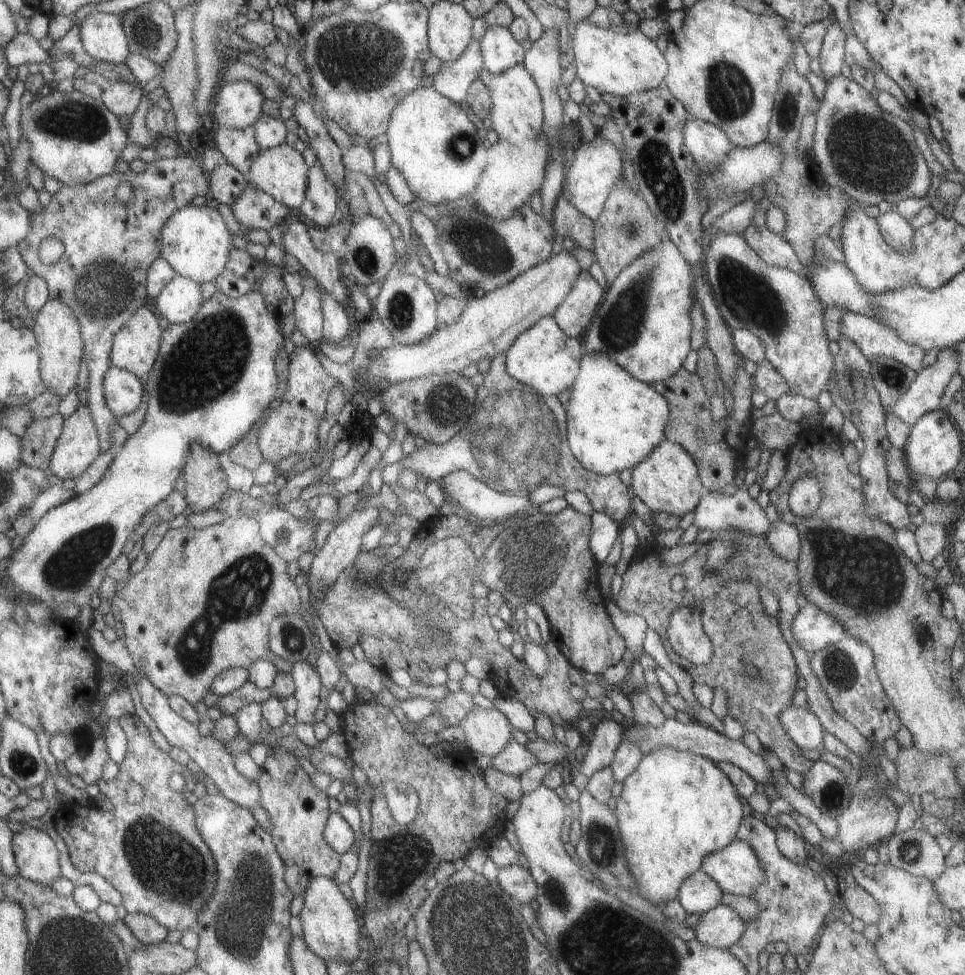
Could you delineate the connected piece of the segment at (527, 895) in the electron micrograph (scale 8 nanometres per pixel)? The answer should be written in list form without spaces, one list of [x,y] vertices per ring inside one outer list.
[[[510,864],[498,868],[496,882],[518,905],[529,905],[536,898],[536,881],[523,866]]]

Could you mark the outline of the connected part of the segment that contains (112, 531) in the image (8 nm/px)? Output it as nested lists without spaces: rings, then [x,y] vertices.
[[[217,290],[204,301],[191,322],[169,324],[162,337],[159,360],[148,376],[149,408],[143,426],[125,441],[97,486],[49,510],[27,541],[7,558],[13,560],[13,568],[15,562],[23,566],[23,574],[15,580],[11,594],[23,590],[35,596],[31,601],[43,603],[51,614],[61,604],[72,603],[79,609],[89,606],[91,594],[97,594],[107,576],[107,568],[123,554],[127,540],[132,538],[145,514],[175,490],[175,482],[184,473],[192,445],[201,444],[213,450],[213,454],[221,454],[252,432],[253,424],[277,396],[280,380],[277,380],[275,360],[284,348],[283,342],[279,318],[269,310],[261,290],[253,290],[240,298]]]

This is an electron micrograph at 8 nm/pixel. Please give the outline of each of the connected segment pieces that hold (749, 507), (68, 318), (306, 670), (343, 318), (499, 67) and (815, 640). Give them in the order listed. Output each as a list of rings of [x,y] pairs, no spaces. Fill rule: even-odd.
[[[745,487],[738,488],[731,496],[704,493],[692,511],[691,524],[697,530],[716,532],[733,528],[738,534],[765,536],[771,526],[765,512],[747,494]]]
[[[49,299],[34,320],[35,331],[40,350],[40,370],[43,382],[49,391],[65,396],[77,386],[77,374],[81,370],[84,358],[85,342],[81,334],[80,319],[69,308],[69,304],[60,299]]]
[[[307,660],[297,662],[291,673],[296,682],[296,693],[294,694],[298,702],[296,720],[313,726],[317,722],[315,712],[319,704],[323,702],[319,696],[324,686],[321,674],[317,667],[311,666]]]
[[[323,289],[324,295],[324,339],[330,343],[339,344],[349,334],[354,326],[355,318],[352,318],[349,309],[346,309],[341,302],[335,300],[333,294]]]
[[[506,26],[487,27],[478,42],[483,71],[489,74],[499,74],[523,60],[521,44]]]
[[[813,603],[799,606],[791,621],[791,636],[795,644],[807,654],[825,646],[833,646],[846,636],[845,628],[831,614],[825,614]]]

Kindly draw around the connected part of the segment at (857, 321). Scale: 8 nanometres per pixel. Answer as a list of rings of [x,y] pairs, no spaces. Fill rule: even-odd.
[[[845,311],[839,320],[839,334],[854,342],[867,360],[883,356],[904,364],[913,372],[919,373],[922,369],[923,350],[901,342],[894,330],[881,326],[873,318]]]

